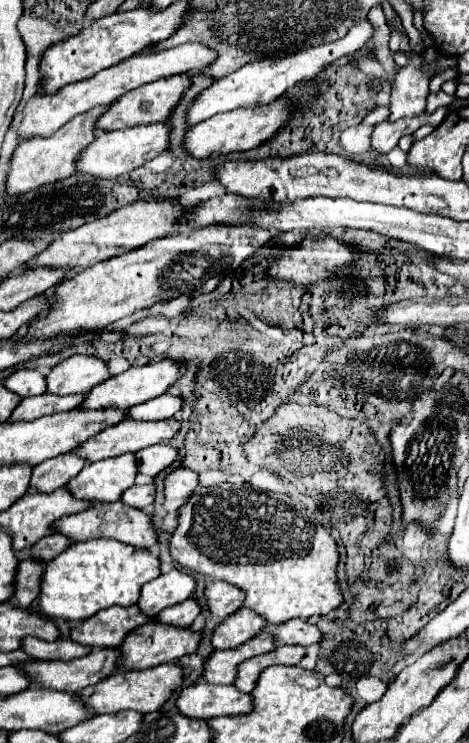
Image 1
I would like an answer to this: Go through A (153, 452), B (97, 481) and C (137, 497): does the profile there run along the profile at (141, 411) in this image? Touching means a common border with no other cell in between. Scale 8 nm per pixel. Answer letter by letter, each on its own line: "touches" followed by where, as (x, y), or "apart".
A: apart
B: apart
C: apart

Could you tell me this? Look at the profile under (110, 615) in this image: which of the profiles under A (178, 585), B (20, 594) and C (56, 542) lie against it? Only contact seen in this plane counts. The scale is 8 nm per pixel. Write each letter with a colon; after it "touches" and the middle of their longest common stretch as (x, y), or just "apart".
A: touches (145, 613)
B: apart
C: apart

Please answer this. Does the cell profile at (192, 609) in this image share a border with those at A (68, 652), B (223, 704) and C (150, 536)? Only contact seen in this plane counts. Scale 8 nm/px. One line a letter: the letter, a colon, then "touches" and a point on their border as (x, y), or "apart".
A: apart
B: apart
C: apart

